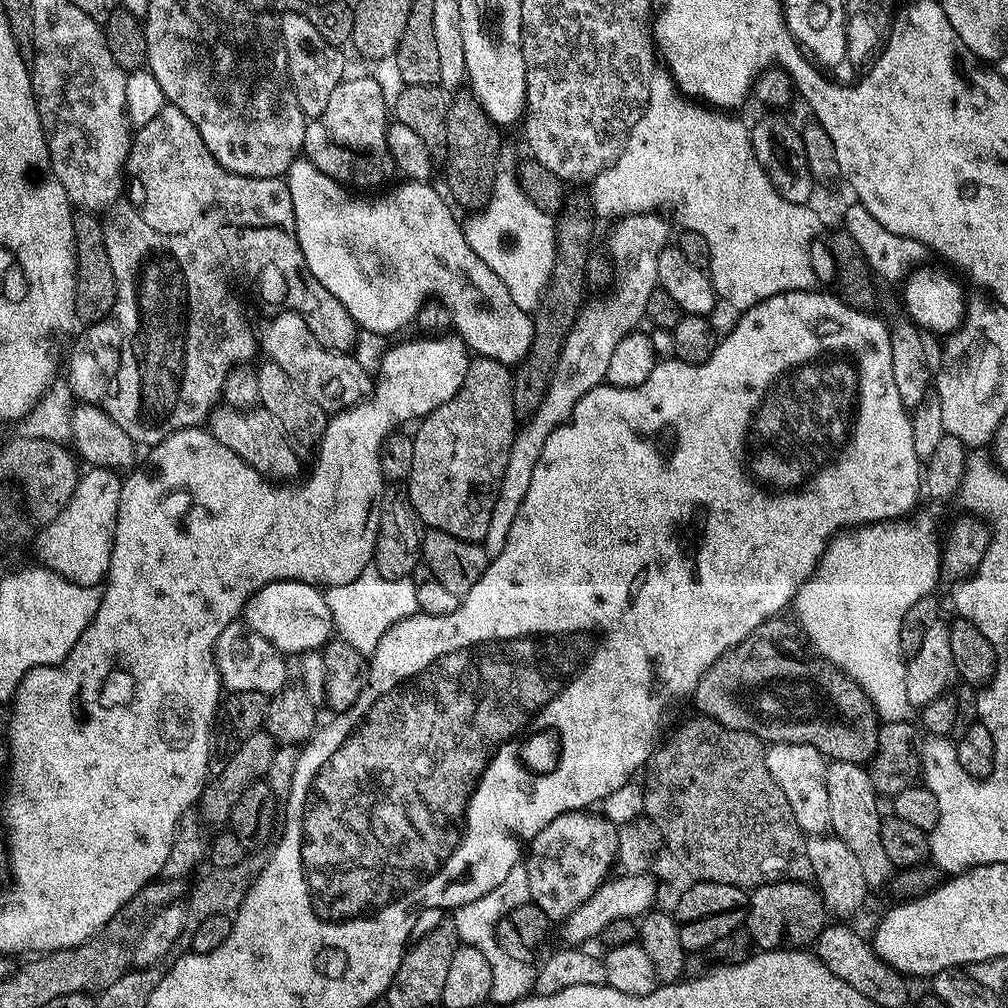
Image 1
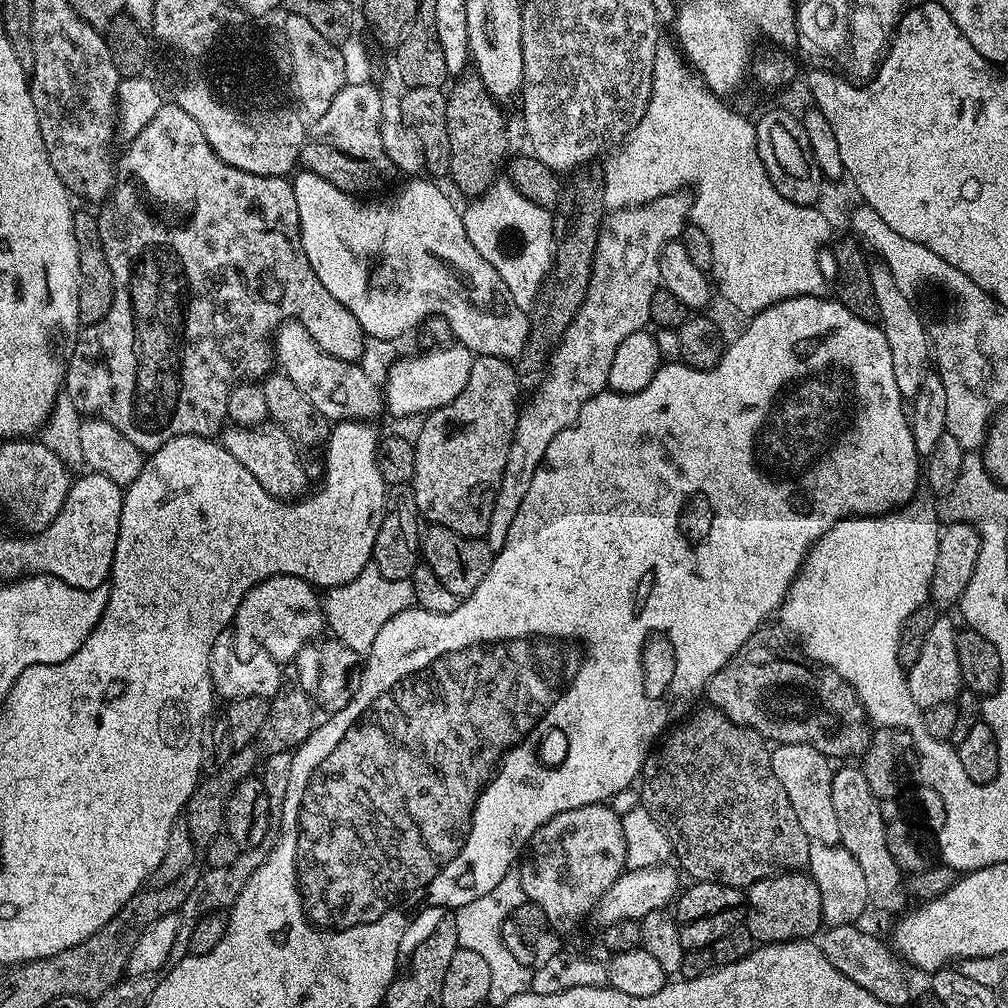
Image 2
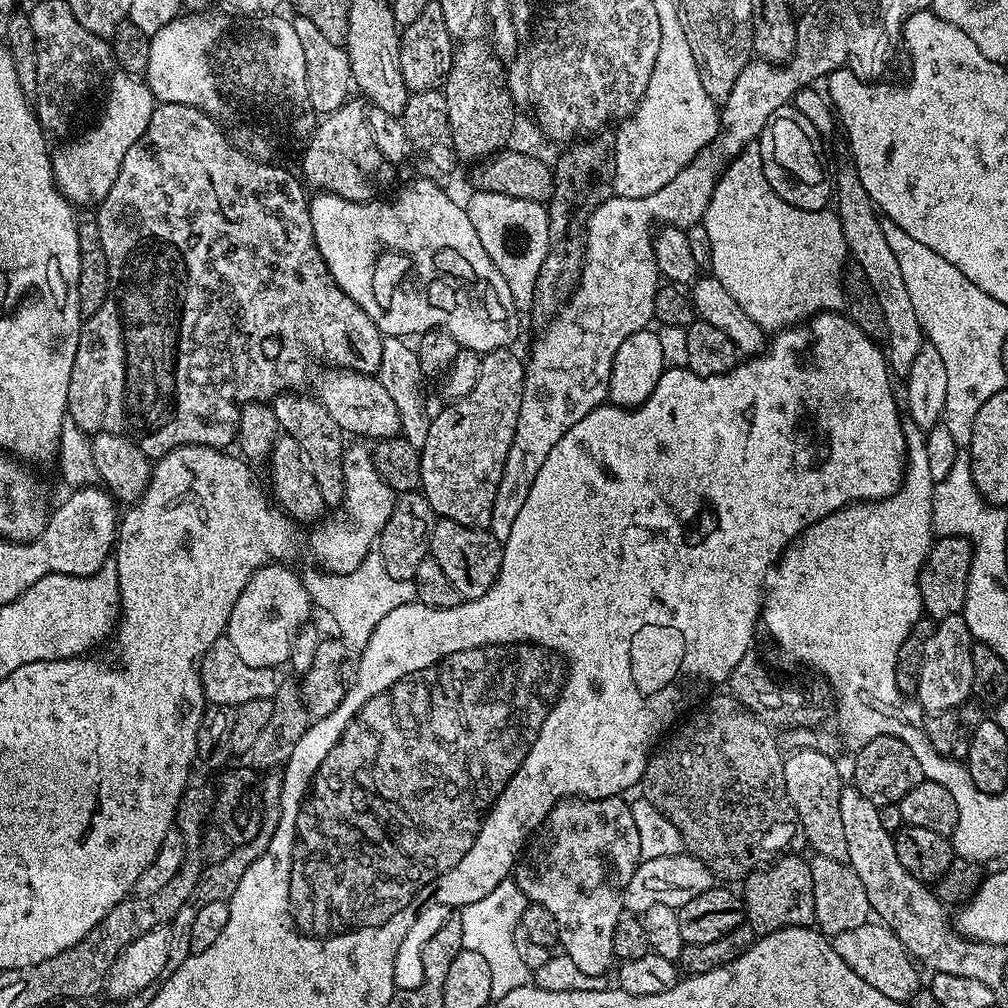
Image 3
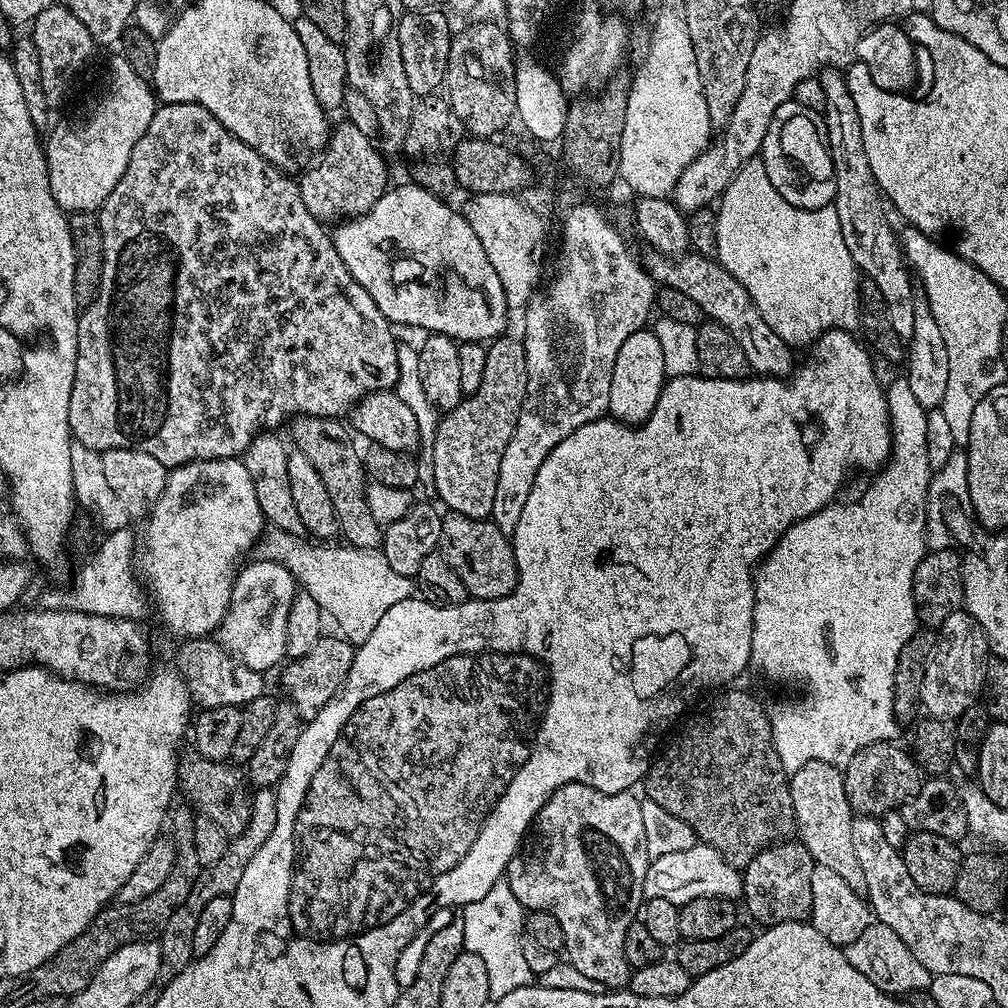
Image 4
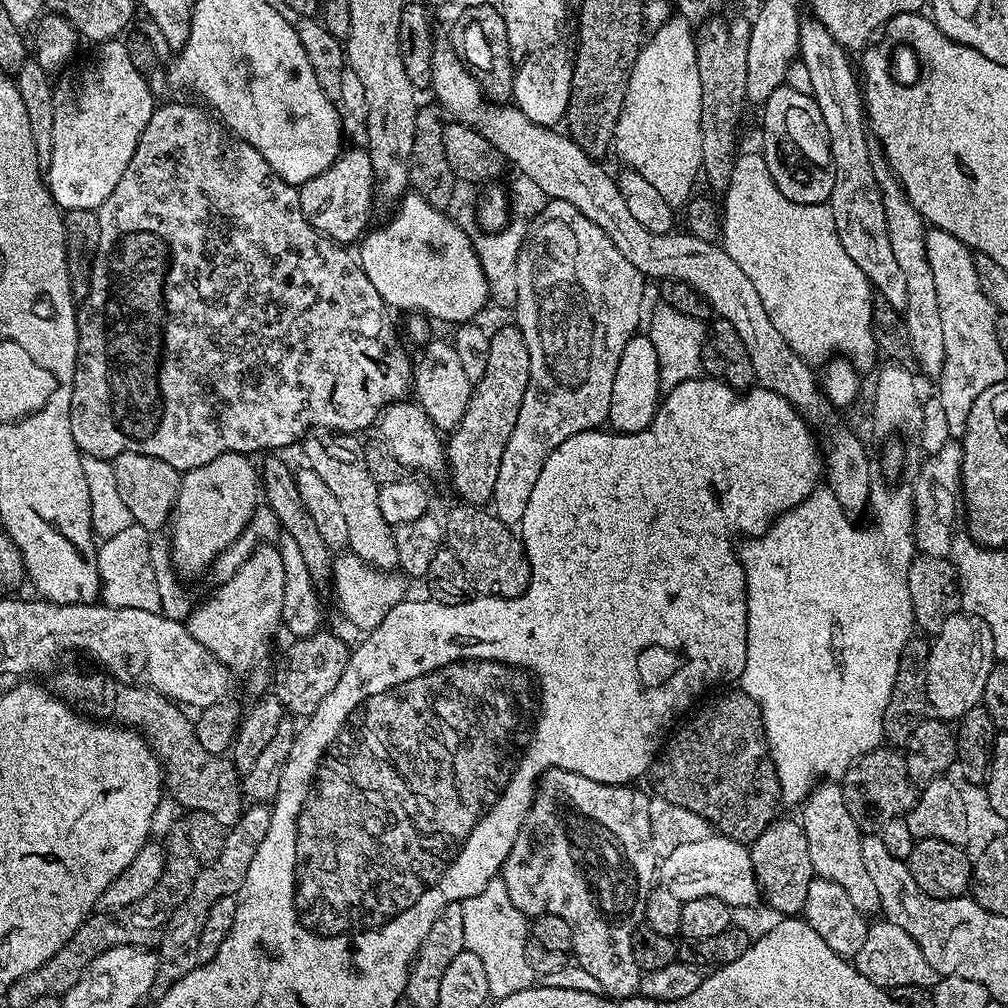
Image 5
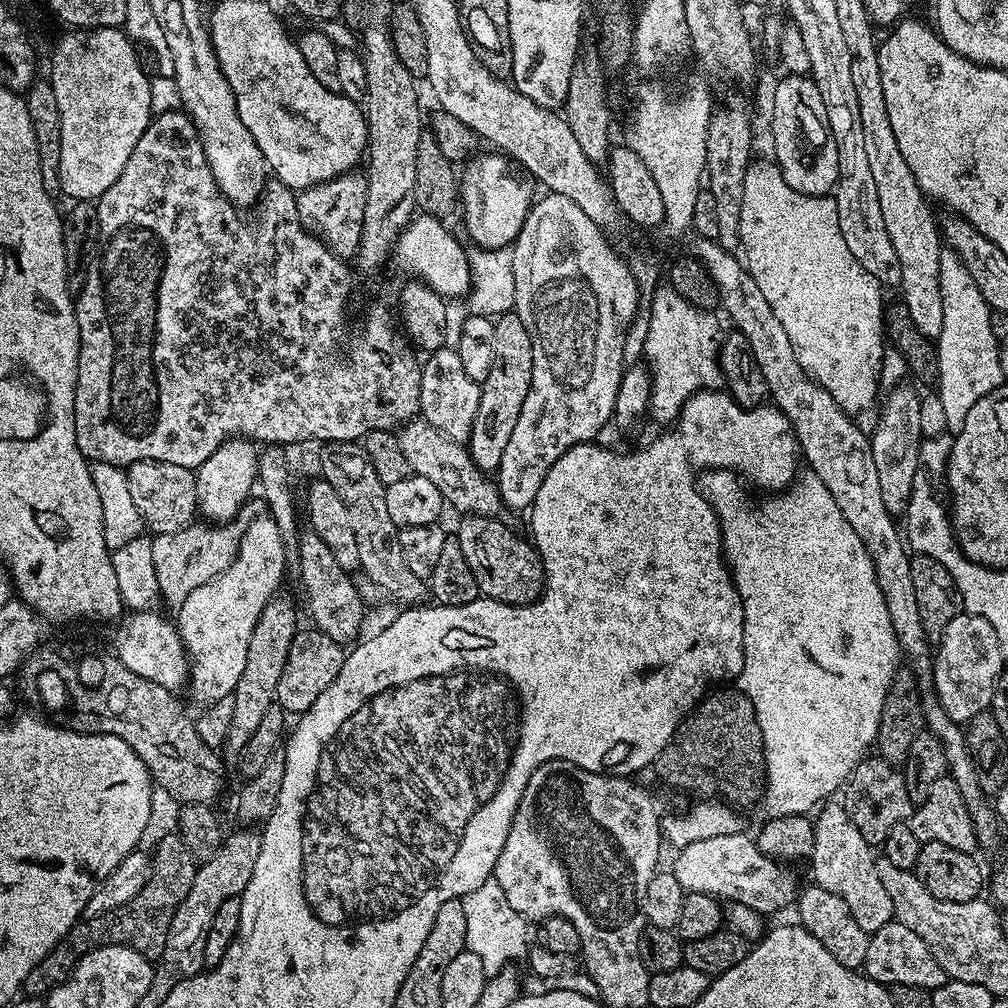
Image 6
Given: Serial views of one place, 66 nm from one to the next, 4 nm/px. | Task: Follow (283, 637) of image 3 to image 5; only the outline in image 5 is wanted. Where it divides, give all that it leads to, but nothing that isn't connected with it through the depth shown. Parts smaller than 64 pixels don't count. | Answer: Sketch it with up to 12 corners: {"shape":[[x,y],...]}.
{"shape":[[256,548],[187,630],[233,673],[281,627],[278,548]]}

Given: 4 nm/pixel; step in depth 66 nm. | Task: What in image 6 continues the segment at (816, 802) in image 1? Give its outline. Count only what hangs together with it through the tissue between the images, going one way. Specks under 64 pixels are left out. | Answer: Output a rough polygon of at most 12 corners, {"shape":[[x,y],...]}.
{"shape":[[843,803],[814,816],[815,887],[871,934],[893,923],[873,845]]}

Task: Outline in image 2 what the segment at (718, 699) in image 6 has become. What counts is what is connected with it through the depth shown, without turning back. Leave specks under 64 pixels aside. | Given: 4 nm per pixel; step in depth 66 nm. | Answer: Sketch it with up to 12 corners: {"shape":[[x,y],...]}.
{"shape":[[689,715],[639,803],[693,881],[807,869],[769,741]]}

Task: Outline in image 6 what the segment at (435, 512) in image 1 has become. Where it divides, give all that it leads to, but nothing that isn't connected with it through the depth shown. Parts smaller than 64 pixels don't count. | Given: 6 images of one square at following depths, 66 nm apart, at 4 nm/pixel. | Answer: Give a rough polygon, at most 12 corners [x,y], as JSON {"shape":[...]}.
{"shape":[[515,310],[495,317],[494,366],[466,441],[499,469],[530,394],[534,346]]}

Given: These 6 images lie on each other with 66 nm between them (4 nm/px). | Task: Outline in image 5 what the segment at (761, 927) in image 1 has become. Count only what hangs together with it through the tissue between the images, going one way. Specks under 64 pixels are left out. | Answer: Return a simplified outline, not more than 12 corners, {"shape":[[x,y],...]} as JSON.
{"shape":[[799,819],[773,820],[750,851],[781,917],[799,917],[814,878]]}

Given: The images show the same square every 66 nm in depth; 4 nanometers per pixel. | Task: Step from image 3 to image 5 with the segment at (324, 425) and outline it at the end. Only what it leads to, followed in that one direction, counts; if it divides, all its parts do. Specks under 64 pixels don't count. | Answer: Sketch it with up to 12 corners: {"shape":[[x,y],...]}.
{"shape":[[320,430],[302,447],[338,498],[350,552],[372,568],[400,566],[380,485],[356,434]]}

